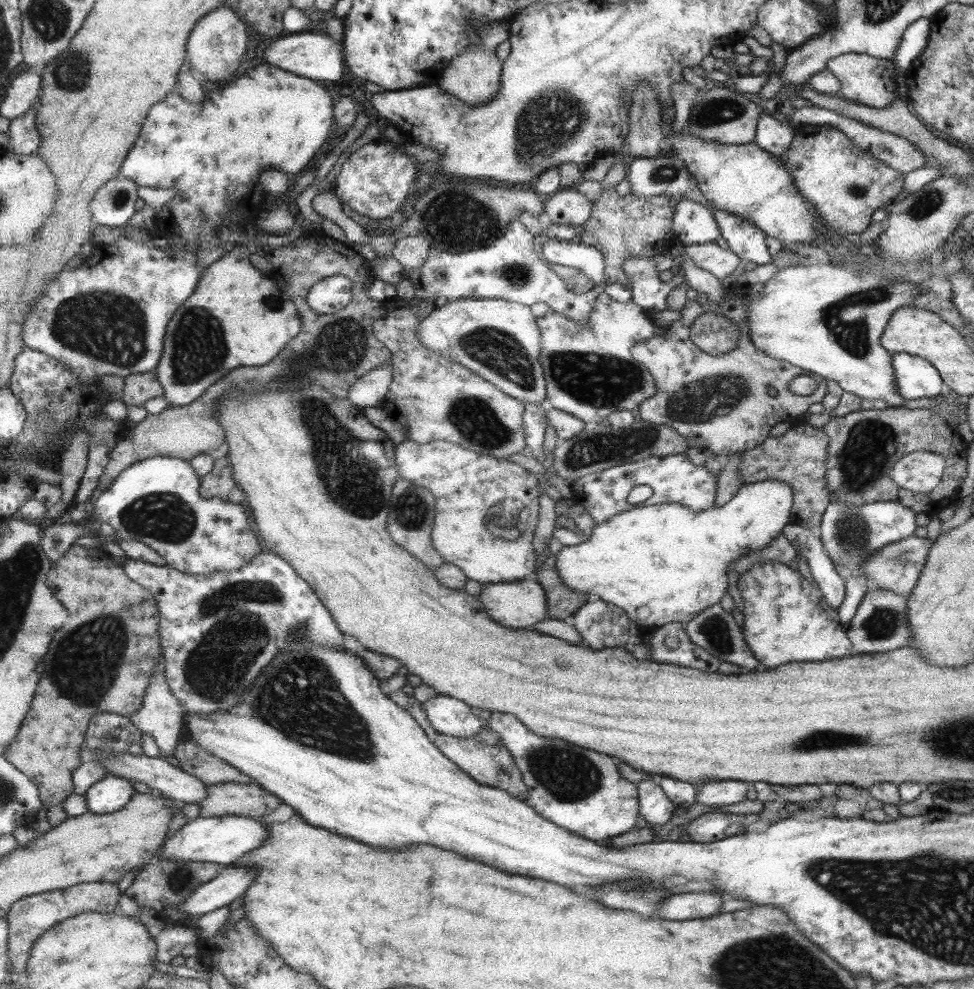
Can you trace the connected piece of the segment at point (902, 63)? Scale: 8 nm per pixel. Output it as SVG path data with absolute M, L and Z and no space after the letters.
M930 17L918 19L908 28L896 54L896 62L898 62L900 72L906 72L913 62L924 54L925 48L929 46L932 31L933 21Z

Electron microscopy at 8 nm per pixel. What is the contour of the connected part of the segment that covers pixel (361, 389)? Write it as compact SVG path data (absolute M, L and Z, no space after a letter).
M385 362L381 368L368 372L353 384L348 400L362 410L379 407L388 395L389 386L393 383L393 375L393 363Z

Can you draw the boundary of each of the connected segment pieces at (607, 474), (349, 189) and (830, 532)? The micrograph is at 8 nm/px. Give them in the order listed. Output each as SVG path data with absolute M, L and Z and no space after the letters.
M686 453L670 456L649 456L644 460L621 464L613 468L606 468L601 472L594 472L570 484L568 494L575 503L581 504L587 509L596 521L602 524L613 516L632 510L635 505L628 503L626 498L634 486L650 486L654 491L645 504L684 504L686 508L692 508L694 512L702 512L715 506L717 502L717 480L705 466L696 466L690 461Z
M375 140L354 150L342 165L340 174L335 179L332 189L341 204L348 204L354 212L369 216L371 219L390 218L401 211L416 182L416 166L412 160L400 152L390 141Z
M832 500L826 508L817 533L820 541L824 543L824 550L834 561L838 575L844 579L846 596L844 596L844 602L837 608L843 626L848 627L853 621L861 603L864 602L865 595L871 588L869 577L866 576L866 572L862 572L862 563L866 563L866 559L882 547L914 535L917 526L916 514L915 509L892 501L878 501L854 506L854 504L848 505Z

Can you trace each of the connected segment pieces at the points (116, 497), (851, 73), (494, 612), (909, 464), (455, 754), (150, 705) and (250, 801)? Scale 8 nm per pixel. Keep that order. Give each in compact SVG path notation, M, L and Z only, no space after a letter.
M153 456L126 468L112 488L96 502L95 515L108 522L124 540L138 540L153 548L170 567L194 575L214 575L216 571L238 570L262 554L260 540L252 530L248 514L242 506L221 497L202 496L201 477L194 473L189 461L181 457Z
M866 53L841 54L829 60L828 68L842 82L839 95L848 101L881 109L896 99L894 64L890 59L872 57Z
M535 577L509 583L486 583L478 596L488 610L488 616L506 628L531 628L548 619L549 598Z
M916 450L910 456L902 456L894 464L890 478L913 493L928 494L939 486L945 470L945 457L936 452Z
M409 695L409 700L407 705L402 705L402 707L406 707L406 711L410 712L410 715L416 720L416 723L420 725L421 728L425 729L425 732L428 734L428 737L454 764L459 765L466 773L468 773L475 781L479 781L482 785L491 785L496 788L505 790L512 794L512 796L517 797L518 800L525 801L528 799L529 794L529 786L525 782L525 777L522 776L521 770L517 766L517 760L510 752L508 748L504 744L502 744L502 738L498 736L498 732L494 732L492 728L486 728L485 725L482 726L482 730L478 732L476 736L472 736L472 738L450 738L449 736L443 735L439 733L437 729L432 727L430 721L428 721L428 717L426 716L426 711L424 707L422 707L422 703L414 698L413 695Z
M162 658L162 662L158 663L149 690L146 691L144 705L142 705L140 710L129 716L130 722L138 730L142 731L143 734L150 734L156 740L162 757L174 756L174 750L176 750L182 735L181 726L186 715L184 707L178 703L176 697L172 696L172 691L170 691L166 679L164 679L164 662L165 660Z
M234 782L209 785L209 794L198 805L202 818L225 815L261 818L275 811L282 803L278 796L260 784Z

